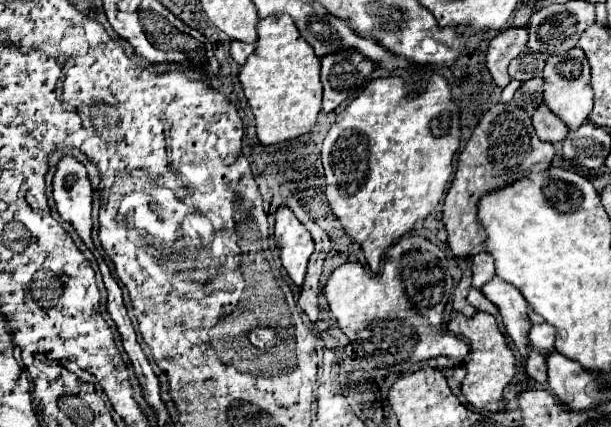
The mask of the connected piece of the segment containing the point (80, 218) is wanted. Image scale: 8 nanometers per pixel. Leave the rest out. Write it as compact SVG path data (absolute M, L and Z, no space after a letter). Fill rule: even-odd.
M62 155L58 165L56 165L56 173L54 173L54 201L56 201L56 209L60 213L60 217L70 223L74 227L74 231L80 235L80 239L86 243L86 247L98 255L90 231L92 231L92 189L90 189L90 179L86 173L86 167L74 157L74 155Z

